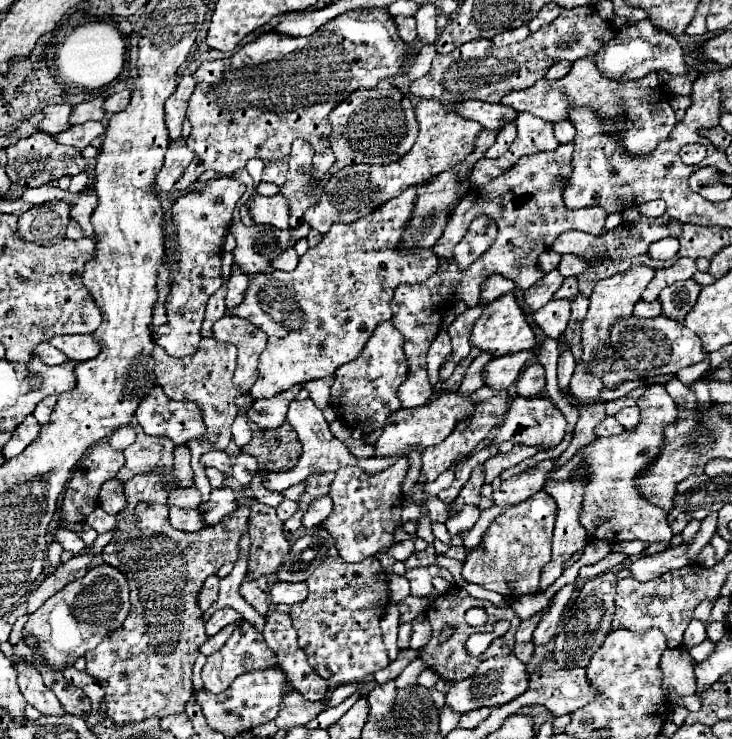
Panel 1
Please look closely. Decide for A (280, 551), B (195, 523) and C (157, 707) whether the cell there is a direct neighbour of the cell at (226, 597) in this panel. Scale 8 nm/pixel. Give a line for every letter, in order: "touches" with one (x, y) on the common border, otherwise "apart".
A: touches (248, 553)
B: apart
C: touches (239, 547)

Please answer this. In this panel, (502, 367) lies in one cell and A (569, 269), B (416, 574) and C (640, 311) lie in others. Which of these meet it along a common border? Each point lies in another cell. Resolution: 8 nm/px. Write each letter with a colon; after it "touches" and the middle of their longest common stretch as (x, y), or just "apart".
A: apart
B: apart
C: apart

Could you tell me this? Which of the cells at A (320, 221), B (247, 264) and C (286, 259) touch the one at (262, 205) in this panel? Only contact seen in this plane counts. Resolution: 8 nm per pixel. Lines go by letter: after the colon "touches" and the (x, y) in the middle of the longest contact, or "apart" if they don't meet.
A: apart
B: touches (273, 226)
C: apart

